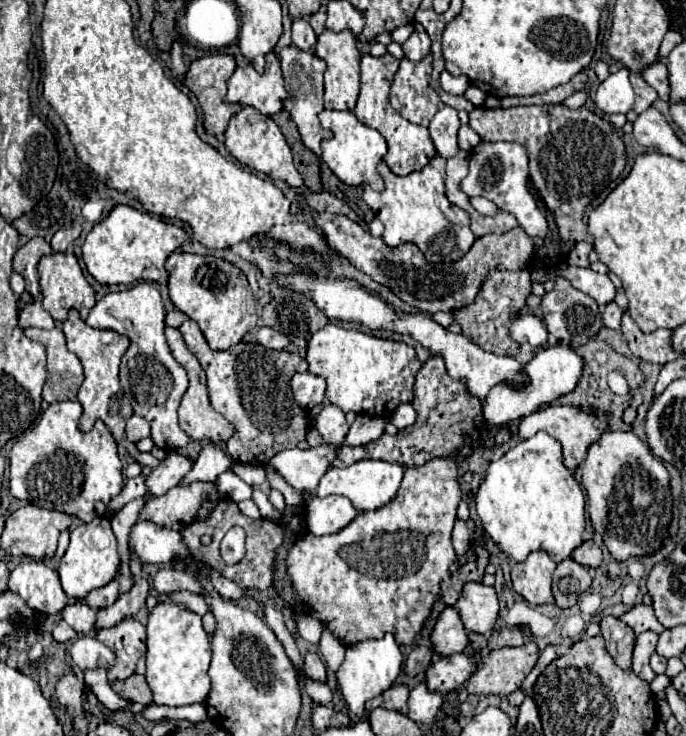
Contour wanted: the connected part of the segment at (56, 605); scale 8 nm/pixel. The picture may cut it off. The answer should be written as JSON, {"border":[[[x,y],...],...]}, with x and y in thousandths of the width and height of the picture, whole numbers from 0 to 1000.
{"border":[[[32,762],[15,781],[12,800],[35,814],[35,819],[64,836],[85,836],[102,814],[90,803],[87,784],[61,762]]]}

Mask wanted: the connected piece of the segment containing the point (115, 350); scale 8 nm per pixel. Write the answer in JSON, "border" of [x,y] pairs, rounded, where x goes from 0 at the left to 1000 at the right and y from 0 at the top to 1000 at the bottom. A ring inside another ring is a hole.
{"border":[[[102,423],[99,425],[99,433],[90,439],[90,450],[96,455],[96,466],[99,466],[99,474],[105,480],[114,482],[114,488],[120,490],[122,496],[122,515],[125,520],[120,520],[117,531],[114,531],[114,545],[120,548],[122,553],[122,561],[117,567],[117,586],[128,588],[140,569],[149,569],[155,575],[155,580],[163,586],[166,596],[172,602],[178,602],[187,615],[204,629],[204,632],[216,632],[216,635],[230,635],[233,626],[222,618],[222,615],[204,615],[198,610],[195,602],[190,602],[184,596],[184,588],[181,588],[181,580],[184,580],[184,572],[192,567],[192,550],[184,545],[181,539],[181,531],[178,531],[178,523],[175,523],[175,515],[172,515],[172,504],[175,504],[175,488],[178,482],[184,480],[184,474],[190,471],[190,461],[184,455],[175,455],[169,450],[146,450],[146,447],[134,447],[128,444],[114,423]]]}

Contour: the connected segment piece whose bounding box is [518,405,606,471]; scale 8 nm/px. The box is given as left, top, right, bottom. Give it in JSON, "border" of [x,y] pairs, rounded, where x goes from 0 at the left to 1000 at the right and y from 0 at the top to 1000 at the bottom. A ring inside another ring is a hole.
{"border":[[[802,550],[796,556],[784,558],[784,561],[776,561],[776,564],[764,567],[758,572],[758,580],[755,580],[755,594],[764,599],[764,596],[781,591],[784,586],[796,586],[802,594],[808,594],[819,605],[822,635],[837,640],[843,635],[843,629],[851,626],[857,605],[866,602],[878,591],[878,586],[883,583],[883,567],[880,564],[875,567],[875,580],[872,583],[863,577],[866,569],[869,567],[860,558],[848,558],[848,556],[840,556],[840,553],[825,553],[825,550]]]}

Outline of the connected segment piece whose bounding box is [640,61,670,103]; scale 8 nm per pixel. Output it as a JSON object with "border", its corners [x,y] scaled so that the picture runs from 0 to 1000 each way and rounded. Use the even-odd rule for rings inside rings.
{"border":[[[956,83],[956,86],[945,88],[945,91],[939,91],[933,96],[933,102],[948,118],[953,118],[959,124],[962,135],[968,135],[971,140],[977,137],[974,135],[974,94],[971,94],[968,83]]]}

